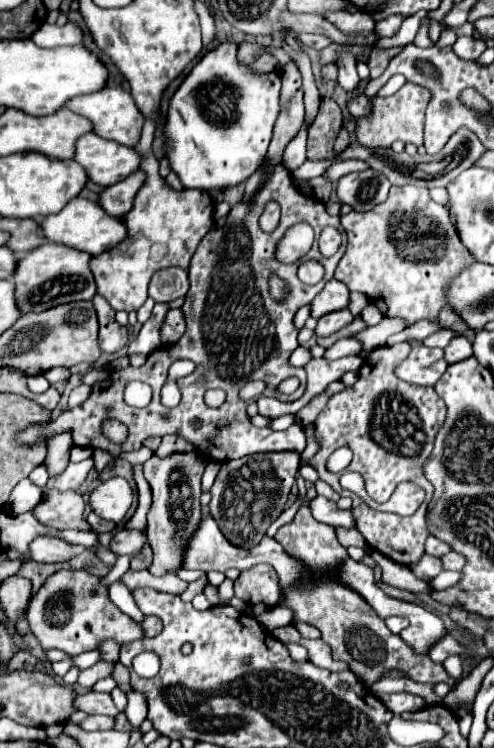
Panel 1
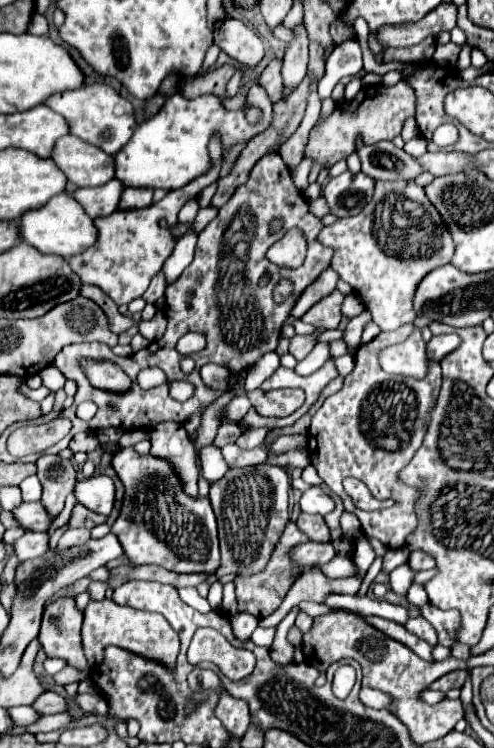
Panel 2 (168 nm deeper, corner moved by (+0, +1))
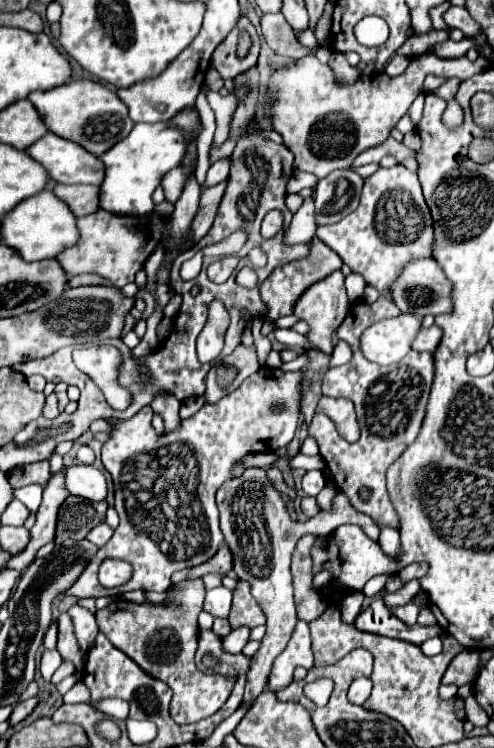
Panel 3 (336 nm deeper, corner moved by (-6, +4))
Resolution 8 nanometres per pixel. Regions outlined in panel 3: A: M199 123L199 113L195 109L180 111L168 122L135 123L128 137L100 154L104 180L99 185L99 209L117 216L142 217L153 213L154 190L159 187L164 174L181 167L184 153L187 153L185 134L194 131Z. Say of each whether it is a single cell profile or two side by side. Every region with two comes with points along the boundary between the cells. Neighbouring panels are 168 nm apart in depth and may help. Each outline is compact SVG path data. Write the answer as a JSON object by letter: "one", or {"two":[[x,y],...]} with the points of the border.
{"A":"one"}

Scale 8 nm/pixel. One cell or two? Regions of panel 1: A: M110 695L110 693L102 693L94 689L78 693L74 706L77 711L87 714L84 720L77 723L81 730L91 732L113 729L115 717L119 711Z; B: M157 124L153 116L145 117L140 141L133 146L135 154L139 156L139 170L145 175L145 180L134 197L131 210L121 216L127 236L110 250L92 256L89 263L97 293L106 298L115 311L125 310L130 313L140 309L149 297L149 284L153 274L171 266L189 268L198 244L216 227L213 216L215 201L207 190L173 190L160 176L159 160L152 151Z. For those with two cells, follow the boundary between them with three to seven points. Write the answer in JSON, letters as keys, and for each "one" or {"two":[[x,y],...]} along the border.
{"A":{"two":[[87,715],[103,714],[114,717]]},"B":"one"}

